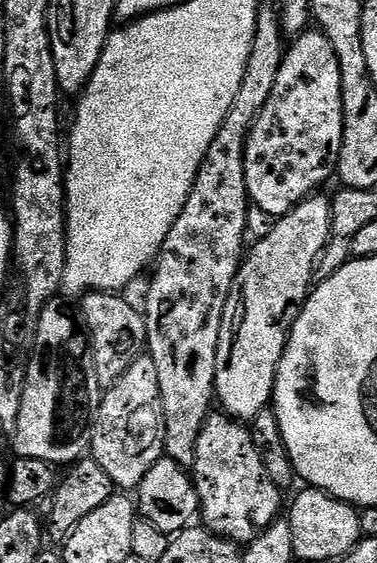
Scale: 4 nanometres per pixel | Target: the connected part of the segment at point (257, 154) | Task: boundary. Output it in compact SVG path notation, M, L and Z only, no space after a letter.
M308 28L294 39L295 42L286 47L281 72L277 72L277 84L273 84L273 92L269 96L269 101L265 103L265 108L257 116L253 128L247 137L247 147L245 148L245 184L247 185L247 197L250 205L269 212L276 220L295 210L306 198L312 197L330 178L336 173L341 156L341 144L343 143L343 125L345 116L343 115L343 96L341 94L341 64L337 62L337 52L333 50L333 44L329 42L323 31L318 28Z

